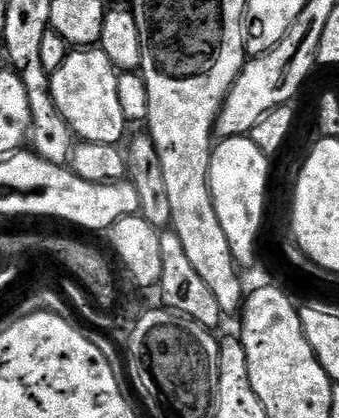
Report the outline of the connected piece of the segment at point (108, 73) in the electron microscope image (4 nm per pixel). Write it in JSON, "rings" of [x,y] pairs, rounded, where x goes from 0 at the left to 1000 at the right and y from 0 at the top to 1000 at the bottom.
{"rings":[[[295,112],[206,122],[198,148],[150,177],[145,213],[174,273],[204,297],[218,328],[248,340],[316,340],[354,347],[372,333],[375,289],[351,254],[351,172]]]}

